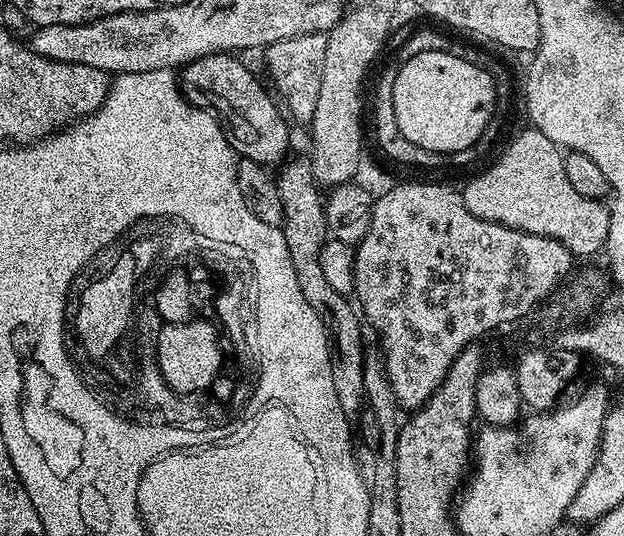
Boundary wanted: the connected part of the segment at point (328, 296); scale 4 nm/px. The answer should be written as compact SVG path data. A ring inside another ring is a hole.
M290 157L280 167L281 174L276 175L279 200L283 200L283 220L280 227L287 240L287 252L291 252L291 264L295 268L295 280L299 280L299 292L307 296L307 304L315 308L319 320L323 320L325 329L329 331L331 381L335 383L341 411L353 420L362 413L366 405L363 368L367 347L365 347L365 338L361 335L363 318L355 309L354 303L346 295L335 292L327 276L323 276L321 253L329 234L323 194L316 180L313 179L312 161L308 157L292 158Z

